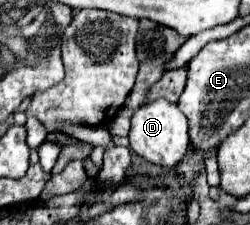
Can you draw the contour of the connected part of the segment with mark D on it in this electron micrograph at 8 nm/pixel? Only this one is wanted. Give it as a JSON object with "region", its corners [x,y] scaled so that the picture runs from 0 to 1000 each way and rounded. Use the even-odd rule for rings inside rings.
{"region":[[[640,436],[640,444],[560,471],[536,498],[528,560],[520,560],[520,658],[576,711],[592,711],[624,738],[696,747],[728,711],[728,693],[752,676],[752,640],[760,640],[752,542],[704,462],[680,462]]]}

